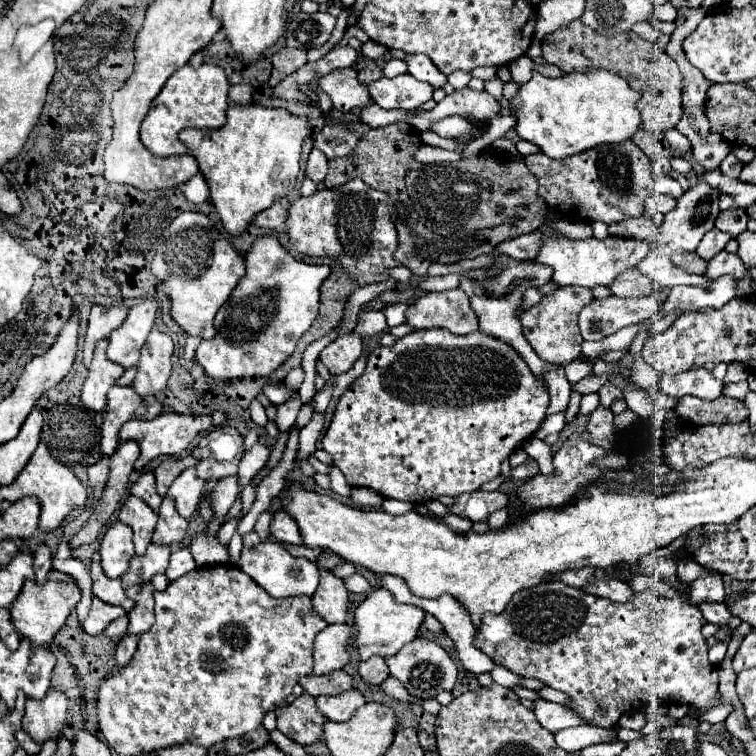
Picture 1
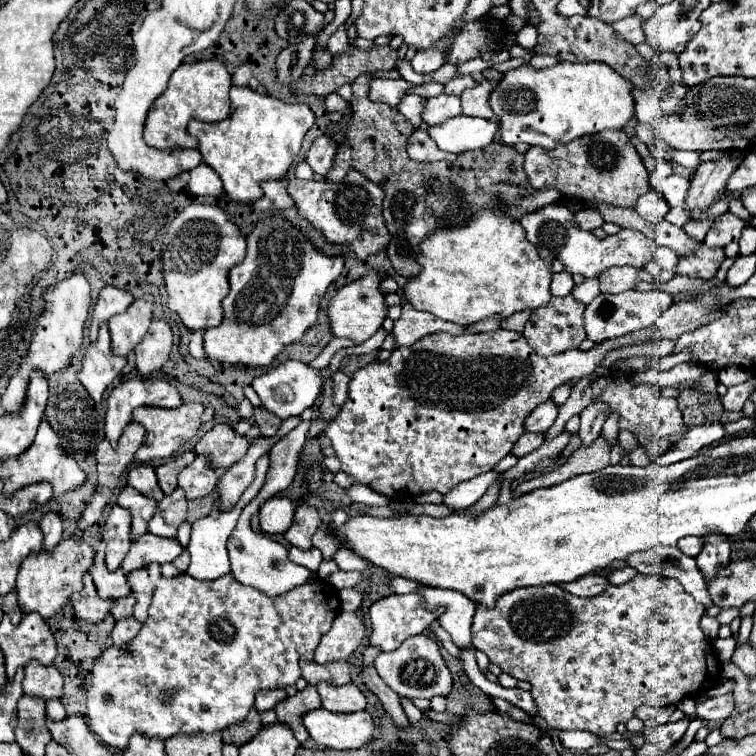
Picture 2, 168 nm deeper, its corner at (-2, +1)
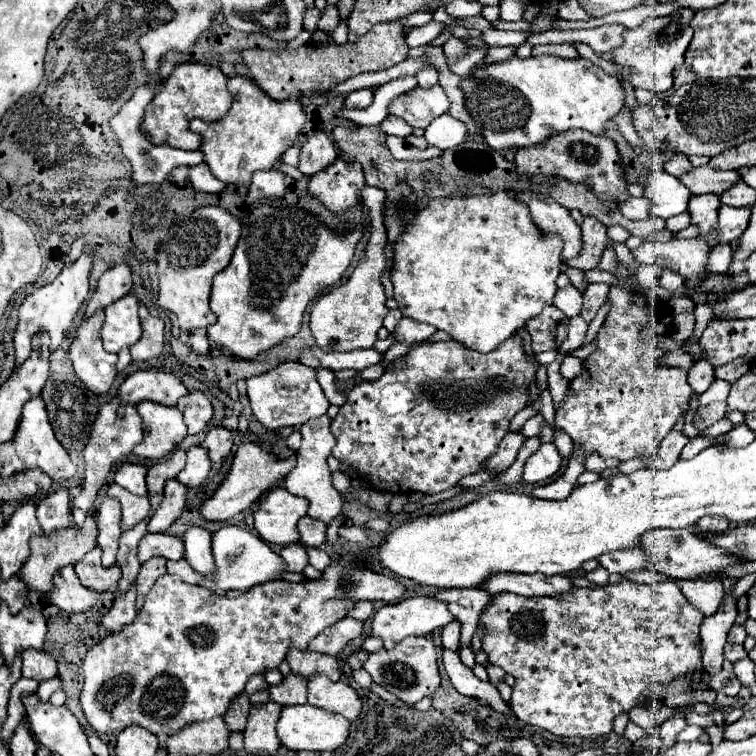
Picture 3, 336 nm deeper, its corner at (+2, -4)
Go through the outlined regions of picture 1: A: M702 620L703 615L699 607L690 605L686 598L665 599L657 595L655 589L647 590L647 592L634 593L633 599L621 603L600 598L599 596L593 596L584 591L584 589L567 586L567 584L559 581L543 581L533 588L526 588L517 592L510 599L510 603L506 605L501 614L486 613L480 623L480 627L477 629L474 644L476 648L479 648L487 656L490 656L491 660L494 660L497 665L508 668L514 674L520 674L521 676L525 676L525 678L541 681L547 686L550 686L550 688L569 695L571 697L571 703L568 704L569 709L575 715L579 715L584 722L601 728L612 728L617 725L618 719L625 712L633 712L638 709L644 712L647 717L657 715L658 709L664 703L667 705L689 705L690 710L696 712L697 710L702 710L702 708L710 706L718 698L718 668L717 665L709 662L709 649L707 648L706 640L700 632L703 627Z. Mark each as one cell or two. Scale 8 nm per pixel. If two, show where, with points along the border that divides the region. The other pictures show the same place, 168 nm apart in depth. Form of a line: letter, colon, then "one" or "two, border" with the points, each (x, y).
A: one

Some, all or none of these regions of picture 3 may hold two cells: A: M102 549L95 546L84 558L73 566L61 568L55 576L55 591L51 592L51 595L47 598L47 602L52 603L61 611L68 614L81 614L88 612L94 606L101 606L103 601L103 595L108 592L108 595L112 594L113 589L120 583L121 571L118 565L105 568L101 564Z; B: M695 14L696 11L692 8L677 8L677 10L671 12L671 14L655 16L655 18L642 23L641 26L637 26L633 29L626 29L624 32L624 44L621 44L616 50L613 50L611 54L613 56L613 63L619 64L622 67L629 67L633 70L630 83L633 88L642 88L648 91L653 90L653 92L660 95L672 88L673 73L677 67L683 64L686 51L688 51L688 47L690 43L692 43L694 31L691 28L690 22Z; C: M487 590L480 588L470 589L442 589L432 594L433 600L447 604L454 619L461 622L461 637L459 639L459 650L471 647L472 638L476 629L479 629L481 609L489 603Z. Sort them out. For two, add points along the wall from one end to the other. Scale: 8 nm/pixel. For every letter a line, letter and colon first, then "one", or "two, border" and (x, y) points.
A: two, border (74, 567), (75, 574), (85, 587), (103, 594)
B: one
C: one

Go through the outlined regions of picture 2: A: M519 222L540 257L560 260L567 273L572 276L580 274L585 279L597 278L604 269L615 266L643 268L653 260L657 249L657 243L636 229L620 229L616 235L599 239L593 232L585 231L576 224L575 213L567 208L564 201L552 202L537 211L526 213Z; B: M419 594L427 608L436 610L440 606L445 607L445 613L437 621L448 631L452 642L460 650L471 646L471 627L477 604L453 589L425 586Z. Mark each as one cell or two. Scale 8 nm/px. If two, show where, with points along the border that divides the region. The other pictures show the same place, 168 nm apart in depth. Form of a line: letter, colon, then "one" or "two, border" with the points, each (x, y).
A: one
B: one

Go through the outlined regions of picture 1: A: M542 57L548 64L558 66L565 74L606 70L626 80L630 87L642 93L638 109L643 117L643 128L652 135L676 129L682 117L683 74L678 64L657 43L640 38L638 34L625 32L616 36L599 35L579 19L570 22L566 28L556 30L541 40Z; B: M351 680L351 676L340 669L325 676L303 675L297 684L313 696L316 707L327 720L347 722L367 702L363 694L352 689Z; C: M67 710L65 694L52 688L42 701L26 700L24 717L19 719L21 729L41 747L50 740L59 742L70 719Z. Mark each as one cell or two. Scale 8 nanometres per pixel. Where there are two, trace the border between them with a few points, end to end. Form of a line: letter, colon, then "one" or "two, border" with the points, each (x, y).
A: one
B: two, border (351, 689), (342, 691), (337, 695), (319, 695), (315, 699)
C: one

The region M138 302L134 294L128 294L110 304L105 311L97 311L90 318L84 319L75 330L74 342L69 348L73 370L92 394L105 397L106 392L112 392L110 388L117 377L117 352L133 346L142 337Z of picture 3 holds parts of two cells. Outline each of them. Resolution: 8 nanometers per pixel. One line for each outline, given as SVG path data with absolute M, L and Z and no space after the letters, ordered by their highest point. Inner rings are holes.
M128 294L105 309L101 338L107 352L117 354L142 337L138 298Z
M97 311L84 319L75 330L70 346L70 358L74 373L92 394L105 397L117 375L118 355L107 352L101 338L105 311Z

